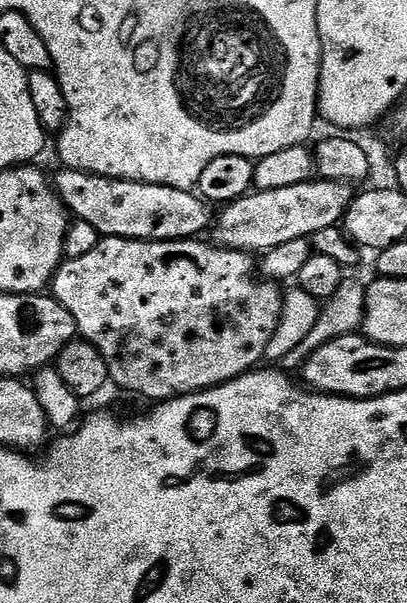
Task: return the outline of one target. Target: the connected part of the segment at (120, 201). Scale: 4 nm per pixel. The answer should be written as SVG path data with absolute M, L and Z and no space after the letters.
M63 167L62 173L53 177L52 183L58 197L66 205L71 217L96 226L99 237L115 236L129 240L189 240L203 235L202 231L213 225L216 216L211 205L198 195L197 191L185 192L167 184L142 184L139 180L113 180L107 176L93 176L91 172L78 172L74 168Z

